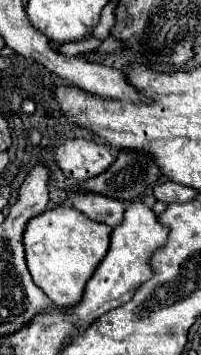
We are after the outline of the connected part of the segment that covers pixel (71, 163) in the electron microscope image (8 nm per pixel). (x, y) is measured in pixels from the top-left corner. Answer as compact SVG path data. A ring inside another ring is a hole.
M68 139L56 149L56 163L72 181L86 181L108 169L116 159L110 145L92 139Z

